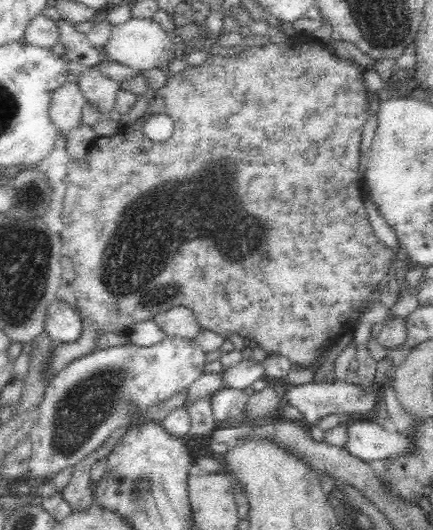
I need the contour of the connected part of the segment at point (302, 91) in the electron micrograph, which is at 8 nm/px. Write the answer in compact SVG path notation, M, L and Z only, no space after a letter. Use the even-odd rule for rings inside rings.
M304 34L288 38L284 45L245 47L239 55L232 57L216 54L208 58L204 65L190 66L178 76L172 76L166 87L157 91L156 97L150 100L150 107L142 119L132 125L121 126L112 136L99 136L86 152L84 159L71 160L68 164L68 175L64 177L66 190L61 211L63 222L60 233L61 255L70 257L74 263L73 294L82 328L74 341L56 344L52 349L52 355L46 361L48 381L75 359L100 349L98 341L104 334L114 333L126 337L128 330L136 323L153 321L157 313L176 306L191 309L202 330L214 331L222 336L224 341L230 334L236 333L258 343L265 351L266 357L281 355L287 357L293 367L310 369L320 351L334 344L350 326L352 313L361 307L360 303L366 302L372 291L376 289L376 285L388 275L388 269L395 261L394 251L374 236L360 197L362 193L360 193L360 175L358 175L358 145L362 137L362 127L373 114L371 101L368 99L368 92L363 83L365 71L366 69L354 64L353 61L340 59L334 53L330 53L321 41ZM158 113L166 113L174 123L168 141L155 142L145 136L144 122L148 117ZM284 197L320 197L320 199L284 199Z

